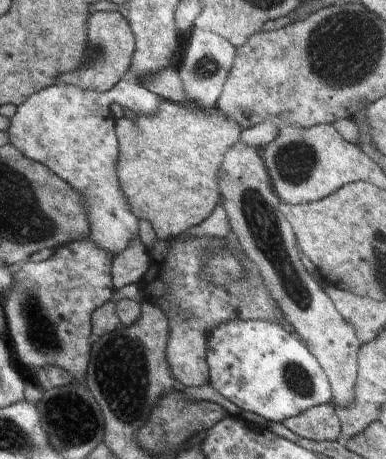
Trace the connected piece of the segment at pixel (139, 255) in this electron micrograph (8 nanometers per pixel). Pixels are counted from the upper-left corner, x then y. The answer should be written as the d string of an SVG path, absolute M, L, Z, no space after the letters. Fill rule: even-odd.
M138 238L125 252L112 260L111 276L116 289L141 282L149 272L150 256Z

